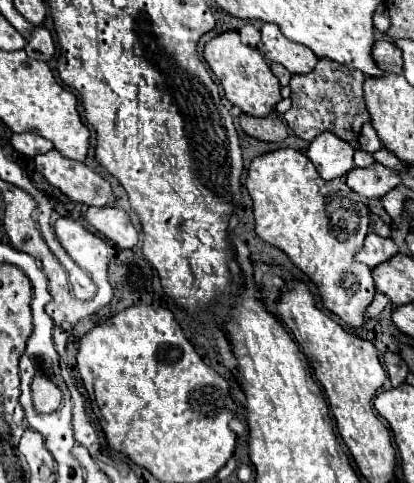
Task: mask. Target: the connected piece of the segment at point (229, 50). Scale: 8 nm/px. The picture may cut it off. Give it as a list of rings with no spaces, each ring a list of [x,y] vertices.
[[[227,31],[227,33],[221,33],[215,39],[211,39],[205,45],[205,61],[207,61],[209,69],[213,71],[213,75],[219,79],[219,83],[223,85],[227,101],[231,105],[239,107],[247,115],[265,117],[283,99],[279,93],[281,85],[279,85],[277,77],[271,73],[265,57],[257,49],[243,45],[237,31]]]

